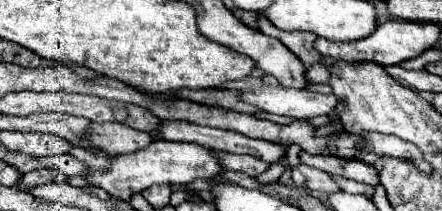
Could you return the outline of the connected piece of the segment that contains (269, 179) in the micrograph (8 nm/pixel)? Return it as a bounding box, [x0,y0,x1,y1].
[255,164,286,184]

